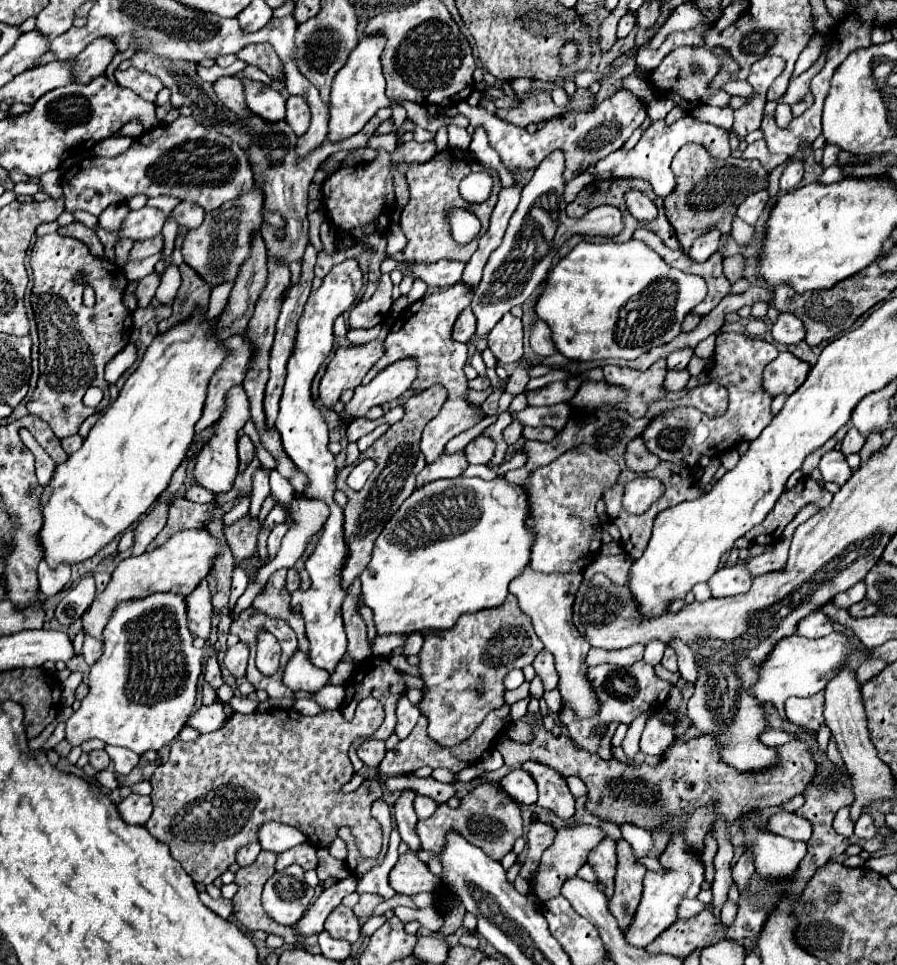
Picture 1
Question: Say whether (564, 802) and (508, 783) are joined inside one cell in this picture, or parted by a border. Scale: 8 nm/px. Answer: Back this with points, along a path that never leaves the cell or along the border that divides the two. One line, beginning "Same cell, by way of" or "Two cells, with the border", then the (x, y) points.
Two cells, with the border (520, 767), (520, 769), (525, 770), (526, 773), (529, 772), (529, 774), (533, 777), (534, 783), (537, 785), (538, 802), (536, 804)

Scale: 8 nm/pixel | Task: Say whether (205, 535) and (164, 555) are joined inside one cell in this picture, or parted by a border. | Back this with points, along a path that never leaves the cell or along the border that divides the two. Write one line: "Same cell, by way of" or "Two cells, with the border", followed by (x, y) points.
Same cell, by way of (184, 549)

